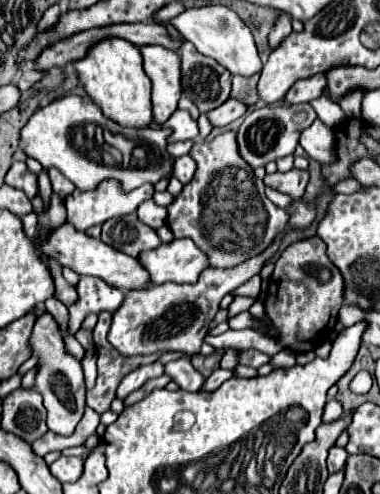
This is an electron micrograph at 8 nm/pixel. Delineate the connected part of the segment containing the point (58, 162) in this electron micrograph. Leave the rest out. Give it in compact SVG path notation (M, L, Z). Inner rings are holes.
M62 96L52 100L48 106L40 108L38 112L32 114L28 124L20 132L20 140L24 144L24 152L32 158L36 158L44 168L58 168L68 180L76 184L78 190L94 190L98 188L100 182L104 180L118 180L122 192L130 192L146 182L156 184L162 178L172 178L172 164L174 158L168 156L166 146L172 130L170 128L126 128L120 124L114 124L114 120L106 118L102 110L90 102L84 104L80 96ZM96 128L108 128L114 134L122 134L126 138L140 138L142 144L150 146L150 150L156 154L158 162L150 162L150 168L116 168L116 166L106 166L96 158L96 140L94 132Z

